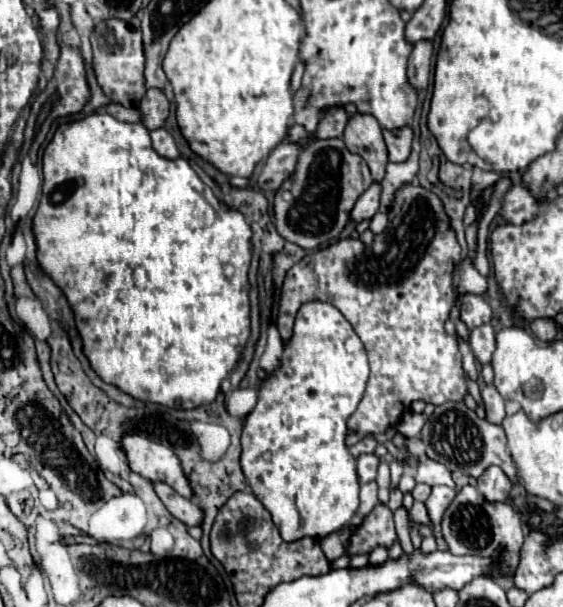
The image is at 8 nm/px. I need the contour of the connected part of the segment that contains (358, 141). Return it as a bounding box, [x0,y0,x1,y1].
[343,115,389,181]

